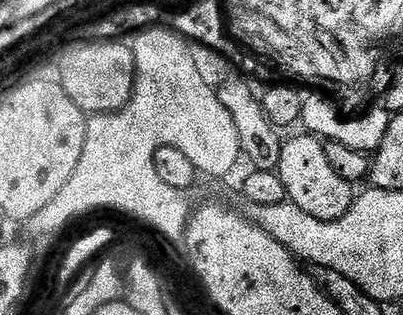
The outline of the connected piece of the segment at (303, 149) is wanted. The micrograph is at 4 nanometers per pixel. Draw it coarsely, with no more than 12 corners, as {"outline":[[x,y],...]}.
{"outline":[[283,143],[276,169],[287,201],[332,222],[355,189],[332,170],[325,143]]}

